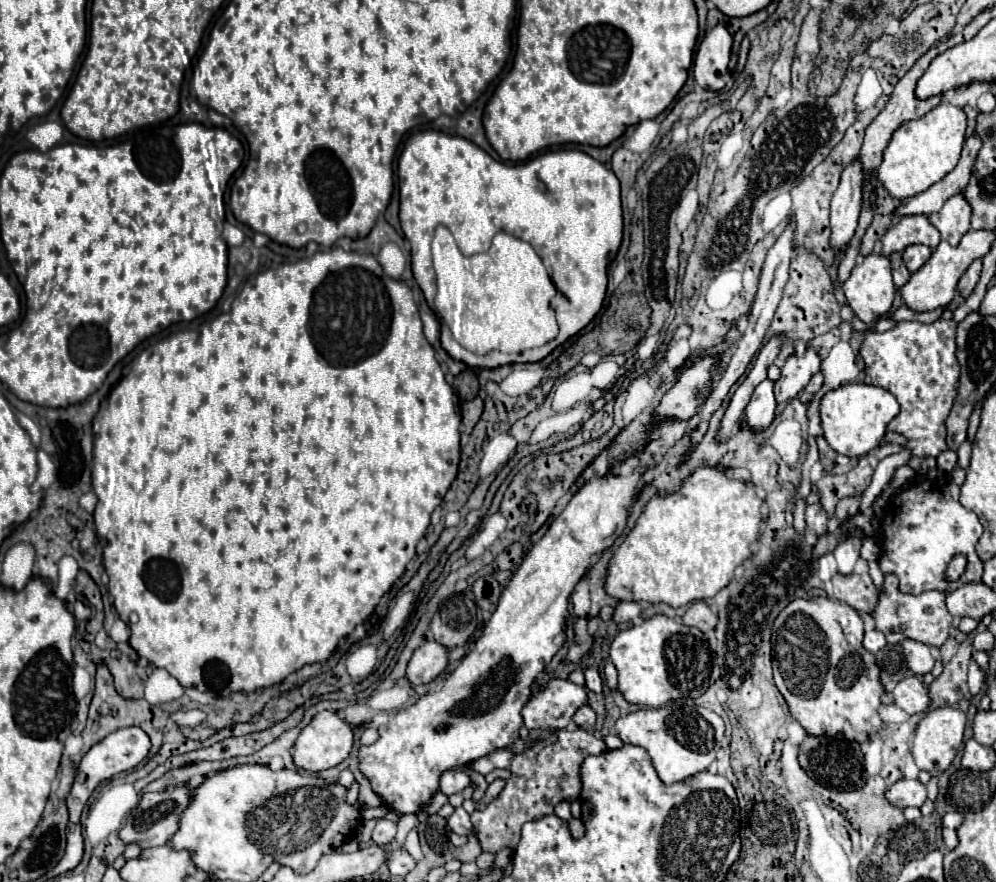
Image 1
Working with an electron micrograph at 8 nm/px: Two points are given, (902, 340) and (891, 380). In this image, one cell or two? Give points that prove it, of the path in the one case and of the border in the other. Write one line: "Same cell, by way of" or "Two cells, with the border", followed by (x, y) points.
Same cell, by way of (892, 361)

